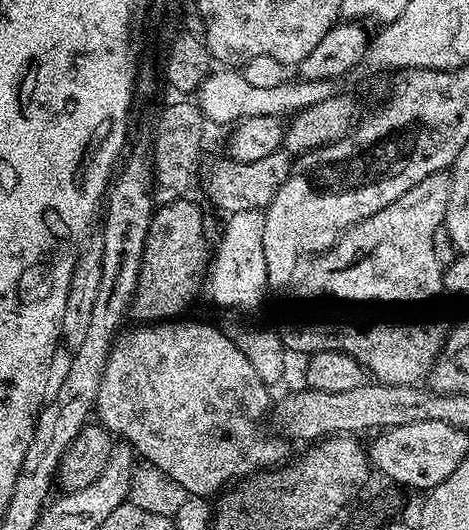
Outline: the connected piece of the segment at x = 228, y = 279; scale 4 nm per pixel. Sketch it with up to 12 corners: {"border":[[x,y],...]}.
{"border":[[263,211],[227,218],[210,271],[213,300],[250,312],[269,284]]}

